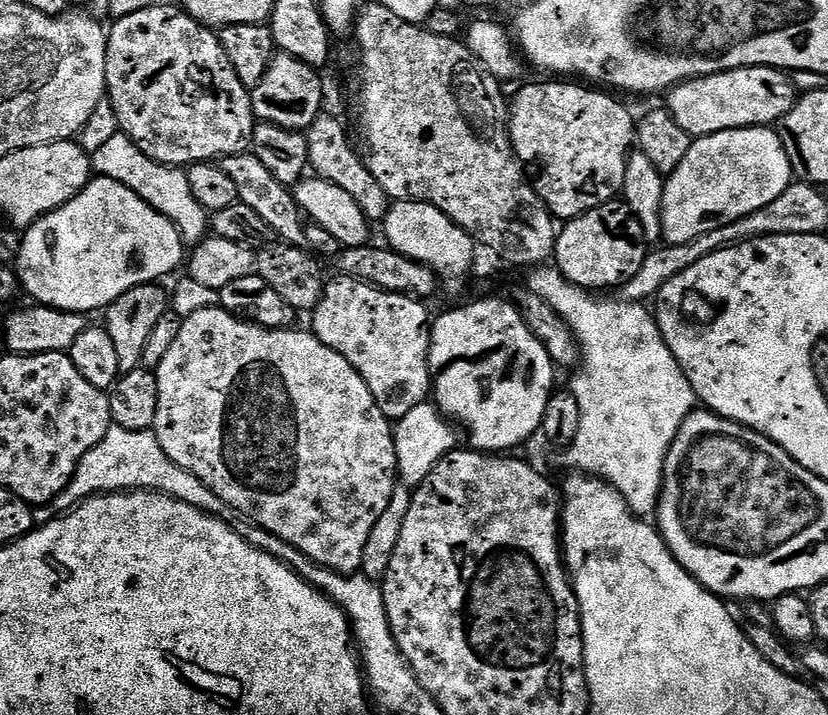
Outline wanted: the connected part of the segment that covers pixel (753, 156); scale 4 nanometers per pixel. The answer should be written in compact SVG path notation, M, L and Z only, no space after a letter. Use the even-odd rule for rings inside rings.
M772 126L735 128L730 132L711 133L708 153L692 181L687 181L682 202L684 228L696 236L708 236L719 228L728 228L763 208L768 208L792 184L792 156L788 144Z

